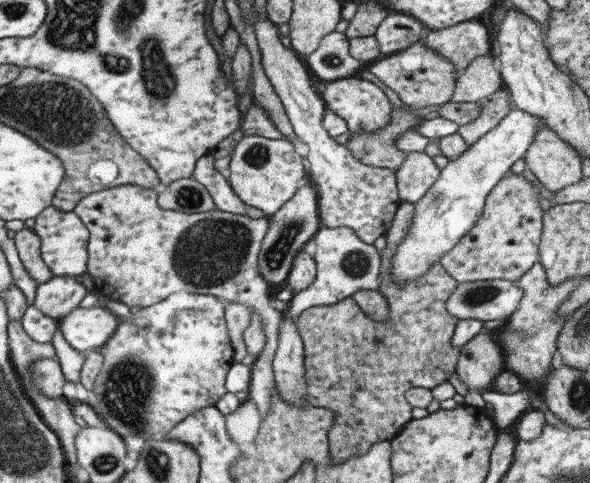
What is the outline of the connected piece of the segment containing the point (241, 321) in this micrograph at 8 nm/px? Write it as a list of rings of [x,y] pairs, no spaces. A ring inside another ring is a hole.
[[[227,301],[225,304],[227,324],[235,351],[234,360],[240,363],[243,362],[243,358],[249,353],[244,334],[252,322],[251,308],[238,302]]]

